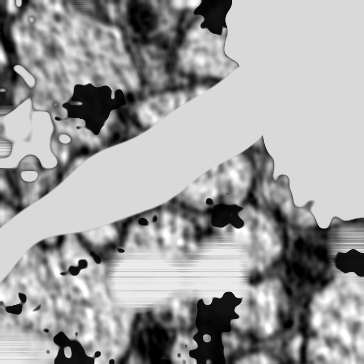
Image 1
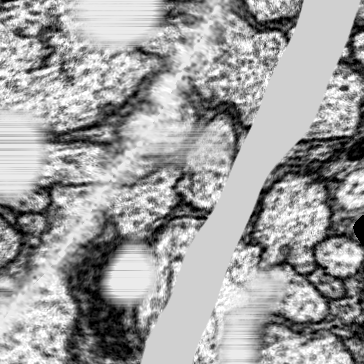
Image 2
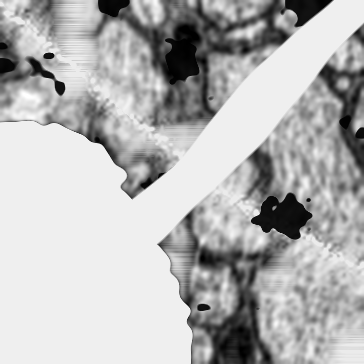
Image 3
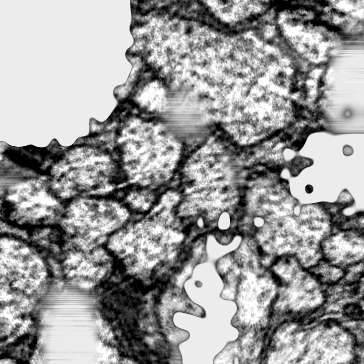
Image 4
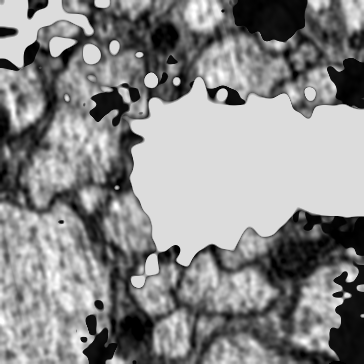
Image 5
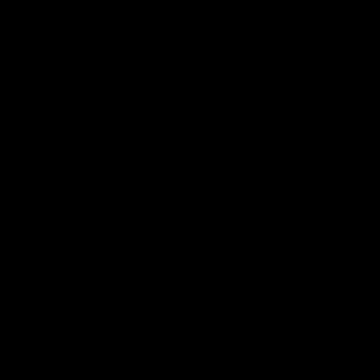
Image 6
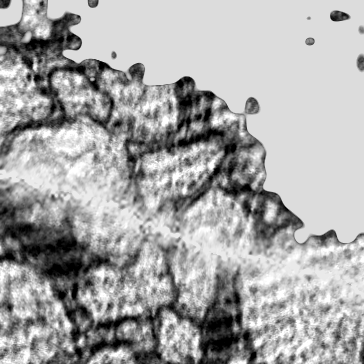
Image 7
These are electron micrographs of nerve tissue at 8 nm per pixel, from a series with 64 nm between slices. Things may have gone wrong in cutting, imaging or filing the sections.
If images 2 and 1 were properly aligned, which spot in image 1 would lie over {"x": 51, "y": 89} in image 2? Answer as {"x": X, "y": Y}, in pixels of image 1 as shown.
{"x": 94, "y": 312}

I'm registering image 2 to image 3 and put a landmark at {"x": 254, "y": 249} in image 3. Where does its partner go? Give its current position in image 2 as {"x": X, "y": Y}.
{"x": 128, "y": 125}

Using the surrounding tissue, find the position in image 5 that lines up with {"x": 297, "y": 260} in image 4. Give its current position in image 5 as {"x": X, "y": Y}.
{"x": 282, "y": 79}

